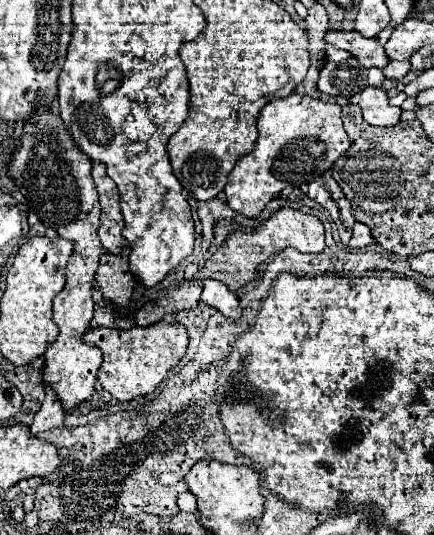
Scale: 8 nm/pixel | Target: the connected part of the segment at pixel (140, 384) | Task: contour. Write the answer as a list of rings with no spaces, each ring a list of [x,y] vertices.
[[[158,322],[146,328],[130,328],[130,330],[98,326],[84,334],[84,342],[98,346],[104,354],[104,362],[124,362],[124,388],[120,388],[118,380],[112,390],[110,388],[104,390],[108,390],[112,396],[120,394],[120,398],[114,396],[118,402],[128,402],[158,388],[166,372],[182,360],[188,346],[188,332],[178,322]]]

